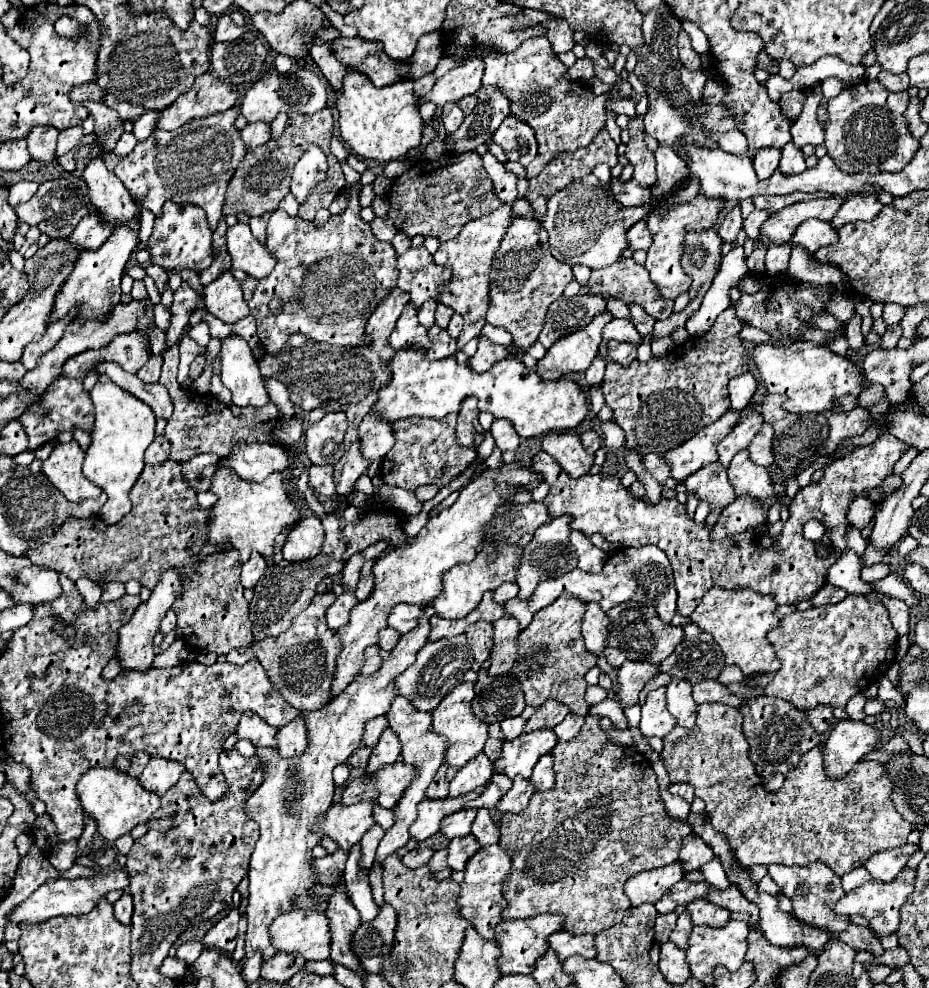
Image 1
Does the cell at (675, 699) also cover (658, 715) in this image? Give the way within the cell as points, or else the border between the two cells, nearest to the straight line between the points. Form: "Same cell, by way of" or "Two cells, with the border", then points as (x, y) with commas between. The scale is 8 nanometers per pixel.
Two cells, with the border (666, 687), (666, 708), (668, 709), (668, 712), (670, 712), (670, 714), (672, 714), (672, 716), (676, 719), (677, 725)

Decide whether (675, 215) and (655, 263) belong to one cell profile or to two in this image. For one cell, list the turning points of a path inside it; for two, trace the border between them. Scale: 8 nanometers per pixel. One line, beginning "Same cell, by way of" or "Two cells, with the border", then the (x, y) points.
Same cell, by way of (664, 254), (655, 259)

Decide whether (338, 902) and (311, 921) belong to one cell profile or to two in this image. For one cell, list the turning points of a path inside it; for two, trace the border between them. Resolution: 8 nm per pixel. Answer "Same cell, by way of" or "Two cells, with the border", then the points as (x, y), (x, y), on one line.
Two cells, with the border (325, 911), (325, 915), (328, 917), (329, 927), (331, 928), (331, 946), (329, 959)

